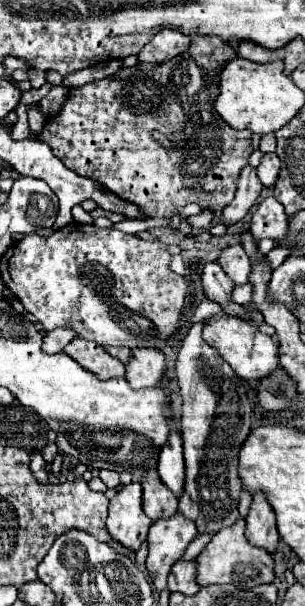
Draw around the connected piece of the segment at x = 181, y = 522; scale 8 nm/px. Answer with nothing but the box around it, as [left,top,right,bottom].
[146,512,198,590]

